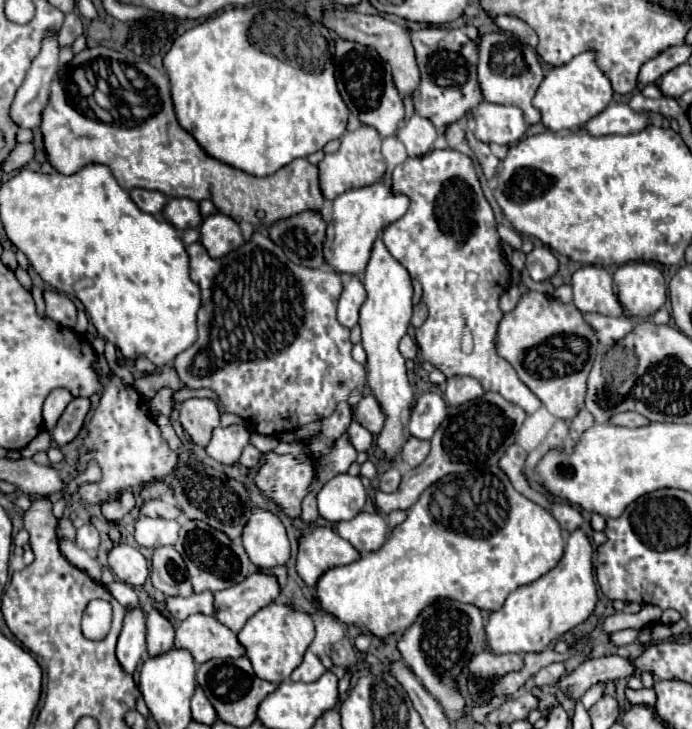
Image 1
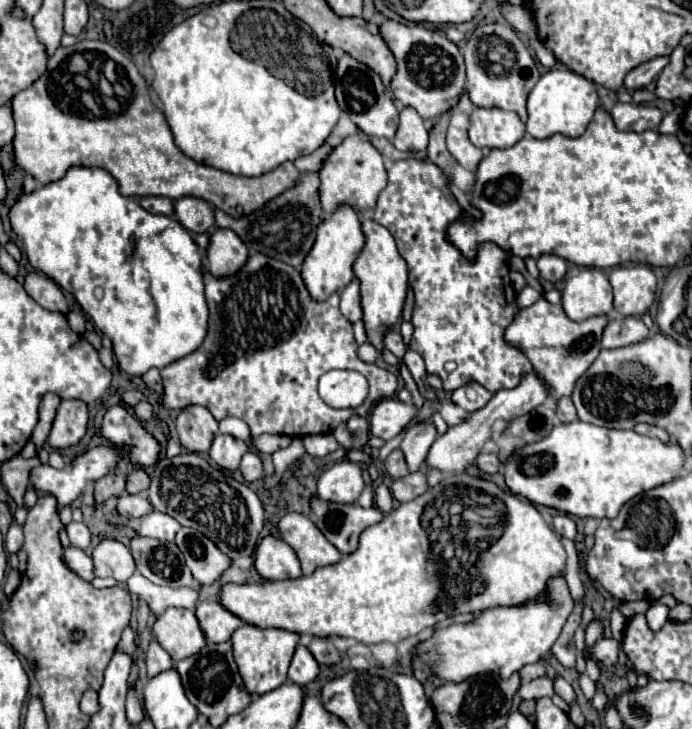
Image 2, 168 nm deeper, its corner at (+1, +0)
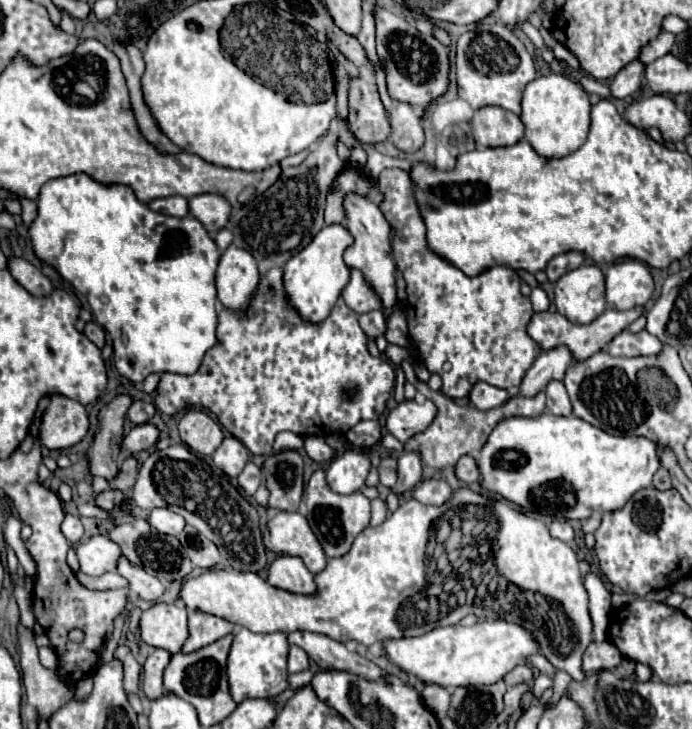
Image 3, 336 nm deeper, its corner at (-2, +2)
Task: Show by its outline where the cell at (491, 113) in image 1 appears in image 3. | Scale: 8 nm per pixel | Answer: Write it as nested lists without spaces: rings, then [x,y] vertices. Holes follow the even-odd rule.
[[[480,108],[470,122],[478,146],[514,146],[524,138],[522,120],[504,108]]]

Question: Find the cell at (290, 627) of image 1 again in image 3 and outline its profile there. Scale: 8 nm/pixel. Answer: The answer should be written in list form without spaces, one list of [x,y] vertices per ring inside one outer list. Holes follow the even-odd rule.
[[[240,628],[234,634],[234,642],[228,656],[228,676],[230,692],[240,704],[250,698],[274,698],[288,686],[288,650],[290,642],[284,632],[274,634],[254,634],[248,628]]]

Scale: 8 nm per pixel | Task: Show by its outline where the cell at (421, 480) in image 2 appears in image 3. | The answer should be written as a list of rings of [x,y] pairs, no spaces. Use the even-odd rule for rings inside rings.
[[[430,478],[430,480],[422,480],[420,484],[414,486],[412,498],[422,502],[422,504],[438,506],[438,504],[444,504],[450,498],[450,492],[452,492],[452,488],[444,480]]]

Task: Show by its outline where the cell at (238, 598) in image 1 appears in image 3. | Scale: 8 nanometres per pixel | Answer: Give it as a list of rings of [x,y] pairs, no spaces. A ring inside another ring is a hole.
[[[190,612],[188,628],[190,628],[190,636],[188,636],[182,652],[194,652],[202,646],[208,646],[208,644],[220,640],[222,636],[226,636],[234,630],[234,624],[224,618],[218,618],[214,614]]]

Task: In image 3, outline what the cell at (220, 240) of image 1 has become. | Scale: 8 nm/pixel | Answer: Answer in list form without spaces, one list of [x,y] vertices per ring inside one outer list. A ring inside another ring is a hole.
[[[230,244],[218,262],[218,300],[230,310],[246,308],[246,300],[250,300],[250,292],[254,292],[258,278],[260,274],[256,260],[250,256],[250,252]]]

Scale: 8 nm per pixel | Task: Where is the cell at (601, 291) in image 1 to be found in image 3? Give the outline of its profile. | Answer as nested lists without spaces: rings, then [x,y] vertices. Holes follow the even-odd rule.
[[[580,266],[556,282],[554,304],[562,316],[576,324],[588,324],[606,310],[604,274],[598,266]]]

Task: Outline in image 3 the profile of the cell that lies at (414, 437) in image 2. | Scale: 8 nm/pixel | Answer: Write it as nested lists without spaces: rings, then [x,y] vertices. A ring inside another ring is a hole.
[[[418,450],[404,452],[398,456],[398,482],[392,492],[402,494],[414,488],[422,480],[422,456]]]

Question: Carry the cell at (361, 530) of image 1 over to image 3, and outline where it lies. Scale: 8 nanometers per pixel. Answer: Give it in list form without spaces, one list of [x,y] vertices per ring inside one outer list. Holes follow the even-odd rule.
[[[318,470],[312,474],[308,486],[306,486],[306,518],[314,534],[318,536],[324,552],[328,558],[344,556],[358,532],[362,532],[370,524],[370,500],[362,492],[354,492],[348,496],[334,494],[324,478],[324,470]]]

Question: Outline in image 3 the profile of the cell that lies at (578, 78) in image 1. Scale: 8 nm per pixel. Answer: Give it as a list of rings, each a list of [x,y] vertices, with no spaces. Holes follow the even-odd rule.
[[[548,74],[532,80],[522,98],[522,122],[526,126],[524,138],[532,144],[532,148],[546,158],[566,156],[578,150],[588,136],[590,130],[590,110],[592,104],[588,100],[586,90],[570,80],[566,74]]]

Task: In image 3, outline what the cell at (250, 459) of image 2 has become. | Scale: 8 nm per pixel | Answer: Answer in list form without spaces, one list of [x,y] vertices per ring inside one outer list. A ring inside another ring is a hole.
[[[250,460],[246,464],[246,468],[240,472],[238,484],[240,484],[240,488],[244,490],[246,496],[254,496],[254,492],[260,486],[260,482],[262,482],[262,468]]]

